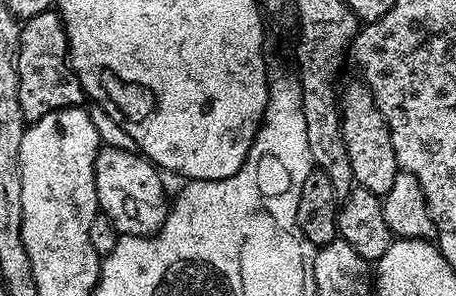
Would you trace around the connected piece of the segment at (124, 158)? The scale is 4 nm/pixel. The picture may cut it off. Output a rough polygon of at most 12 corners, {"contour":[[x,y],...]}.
{"contour":[[104,145],[96,198],[120,235],[153,234],[169,209],[164,175]]}

